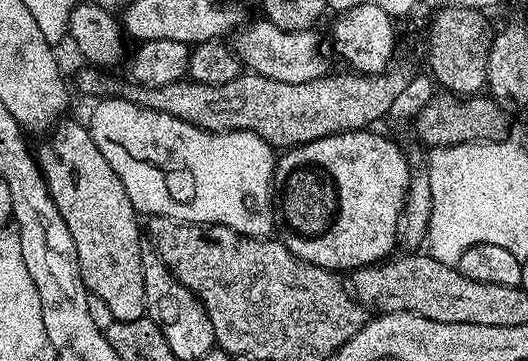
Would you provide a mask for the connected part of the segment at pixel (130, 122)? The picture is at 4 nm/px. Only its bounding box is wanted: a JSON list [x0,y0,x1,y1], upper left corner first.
[86,96,277,238]

